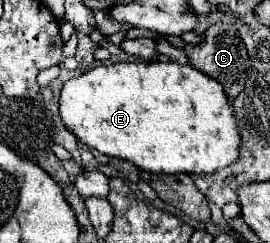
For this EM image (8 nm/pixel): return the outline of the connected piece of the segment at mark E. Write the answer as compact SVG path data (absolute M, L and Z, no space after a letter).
M112 63L98 65L62 87L60 115L64 125L90 149L118 157L152 173L214 173L240 159L240 127L224 87L184 63Z

